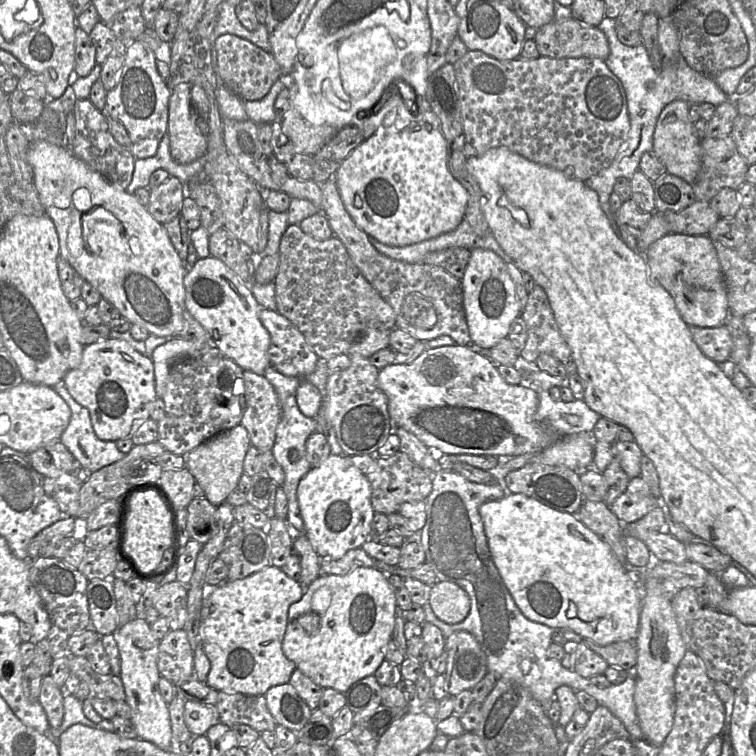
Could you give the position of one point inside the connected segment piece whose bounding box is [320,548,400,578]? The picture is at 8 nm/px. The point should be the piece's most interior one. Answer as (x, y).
(354, 558)

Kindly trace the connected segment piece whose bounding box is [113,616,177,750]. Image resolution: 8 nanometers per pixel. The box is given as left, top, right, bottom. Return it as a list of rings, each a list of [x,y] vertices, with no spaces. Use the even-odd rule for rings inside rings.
[[[142,616],[119,626],[113,636],[121,659],[120,679],[125,690],[125,701],[131,708],[130,720],[136,728],[138,738],[149,741],[164,750],[177,750],[173,745],[168,704],[158,690],[161,676],[157,660],[161,640],[156,639],[150,625]]]

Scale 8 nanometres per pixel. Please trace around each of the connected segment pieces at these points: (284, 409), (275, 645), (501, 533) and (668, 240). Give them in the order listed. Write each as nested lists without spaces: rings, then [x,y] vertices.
[[[272,366],[265,370],[264,376],[273,385],[281,408],[281,419],[276,429],[275,442],[271,452],[285,473],[285,481],[282,488],[286,495],[288,506],[286,522],[290,526],[295,527],[298,531],[304,532],[304,524],[299,510],[297,488],[300,480],[312,468],[306,456],[306,442],[309,436],[316,431],[317,422],[315,418],[309,418],[302,414],[297,405],[296,391],[302,379],[286,376]]]
[[[269,565],[245,578],[220,585],[208,599],[203,600],[202,647],[210,661],[205,683],[219,692],[237,692],[249,696],[264,695],[273,686],[289,683],[296,665],[285,656],[282,642],[289,607],[301,599],[304,591],[300,582],[288,577],[281,568]]]
[[[507,493],[498,500],[484,502],[479,507],[479,513],[483,520],[485,534],[494,563],[516,606],[527,619],[554,630],[569,628],[582,636],[583,640],[590,640],[599,646],[606,646],[637,637],[641,613],[641,590],[639,589],[638,582],[634,578],[633,573],[619,562],[610,547],[597,534],[577,520],[573,514],[557,511],[524,494],[513,493]]]
[[[669,233],[655,241],[644,256],[652,282],[670,294],[688,326],[726,324],[729,317],[727,291],[713,241],[708,235]]]

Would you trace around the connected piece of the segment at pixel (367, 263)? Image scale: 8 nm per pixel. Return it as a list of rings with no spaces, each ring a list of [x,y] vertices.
[[[333,177],[321,184],[323,203],[321,210],[337,237],[345,246],[352,262],[382,298],[391,305],[396,328],[401,328],[417,341],[426,341],[447,335],[459,346],[473,343],[463,308],[461,281],[443,268],[431,264],[406,263],[380,253],[371,243],[369,235],[360,229],[345,209]]]

